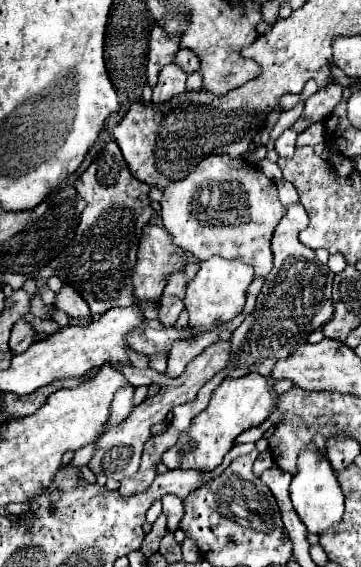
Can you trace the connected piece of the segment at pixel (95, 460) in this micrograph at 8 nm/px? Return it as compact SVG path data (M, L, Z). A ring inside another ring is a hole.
M216 341L210 347L206 347L198 357L194 357L188 367L184 369L184 373L176 379L166 377L164 373L158 373L154 369L136 369L132 365L122 367L124 377L128 377L128 381L132 381L134 387L138 385L160 385L160 391L154 397L148 397L142 405L136 407L136 411L132 411L132 415L128 415L128 419L124 419L124 423L118 423L114 427L110 427L104 435L100 435L94 443L94 455L88 461L88 469L92 473L104 473L108 479L116 479L122 481L126 477L132 477L138 471L140 465L140 455L142 455L142 447L146 443L146 439L150 437L150 427L154 423L160 423L166 419L166 415L170 413L170 409L174 409L176 405L184 405L196 399L196 393L204 387L206 381L210 381L220 369L226 367L228 363L228 347L230 341Z

